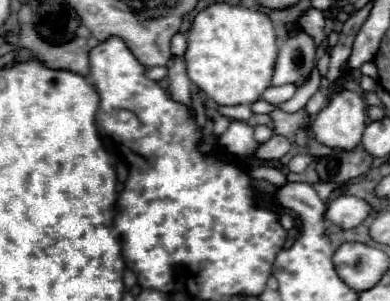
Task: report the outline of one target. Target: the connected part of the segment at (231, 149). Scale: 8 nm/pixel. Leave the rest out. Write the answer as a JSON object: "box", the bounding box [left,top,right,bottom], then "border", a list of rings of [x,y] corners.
{"box":[219,120,259,158],"border":[[[231,120],[231,126],[219,136],[219,144],[227,154],[235,154],[239,158],[253,156],[259,148],[259,142],[253,138],[253,126],[239,120]]]}

